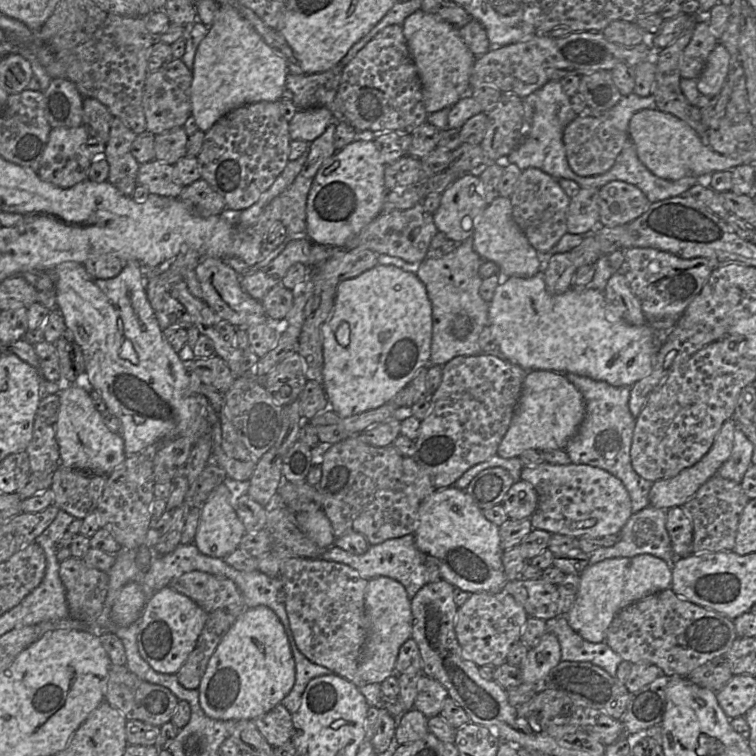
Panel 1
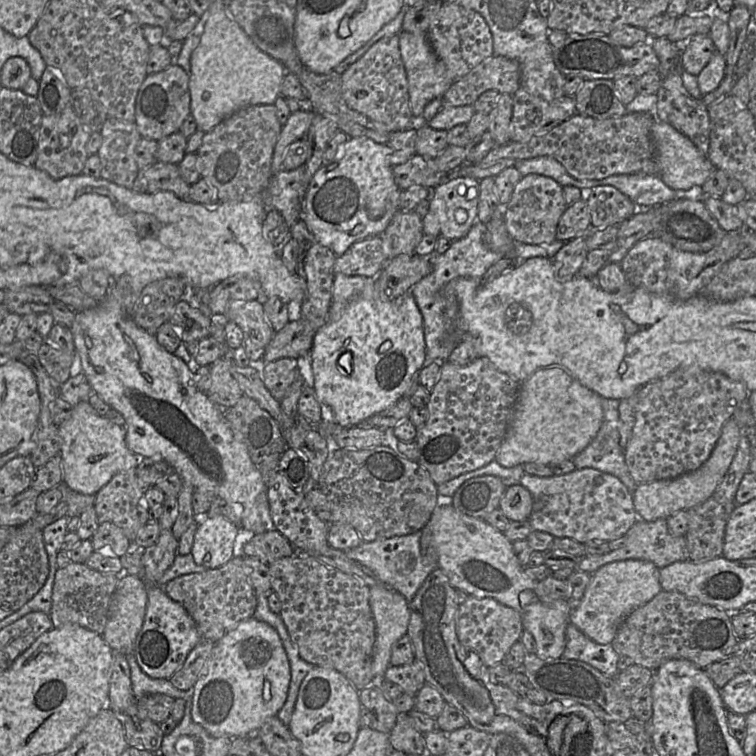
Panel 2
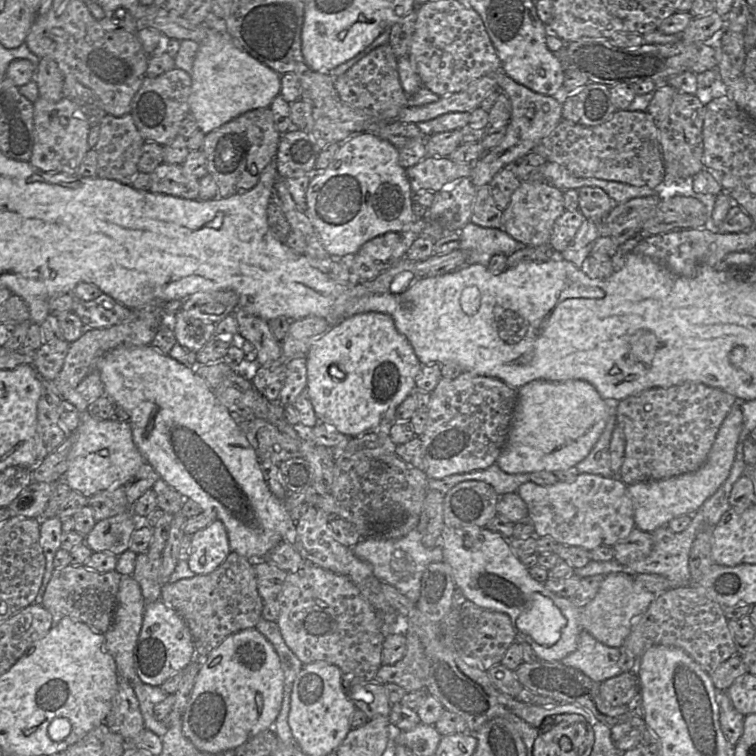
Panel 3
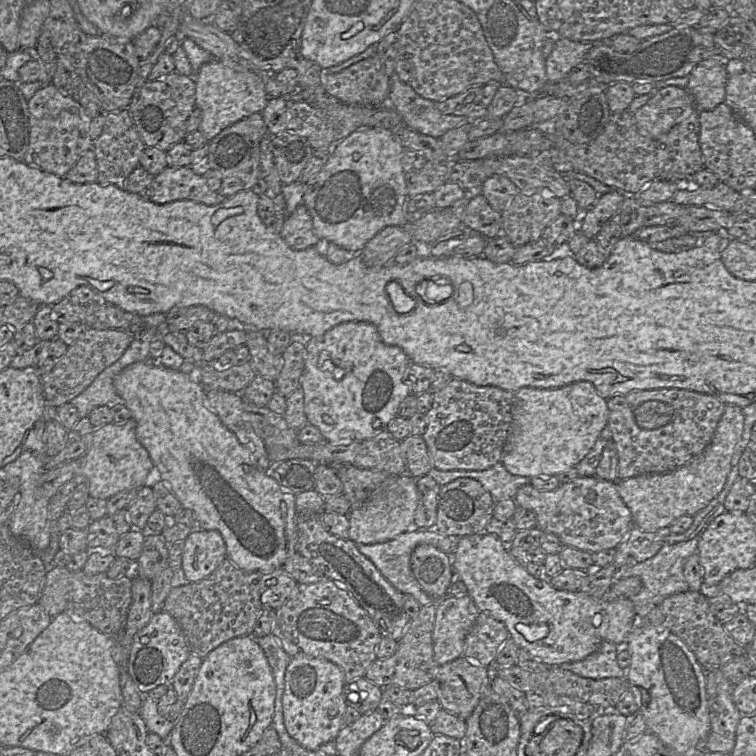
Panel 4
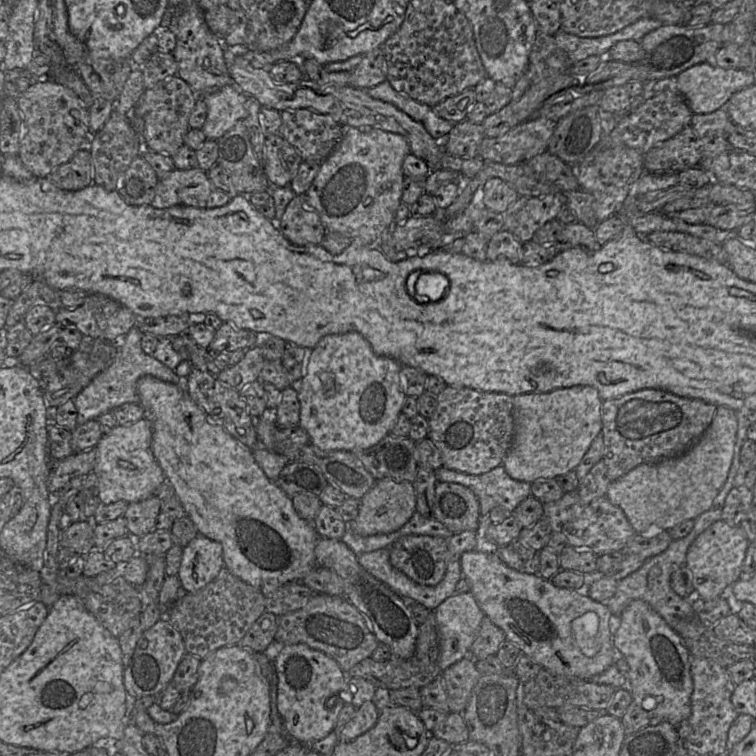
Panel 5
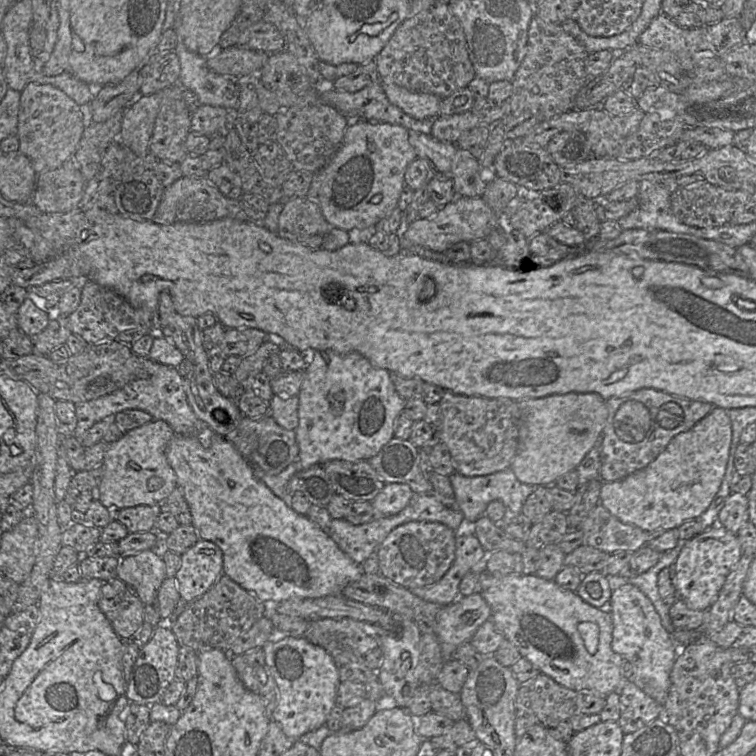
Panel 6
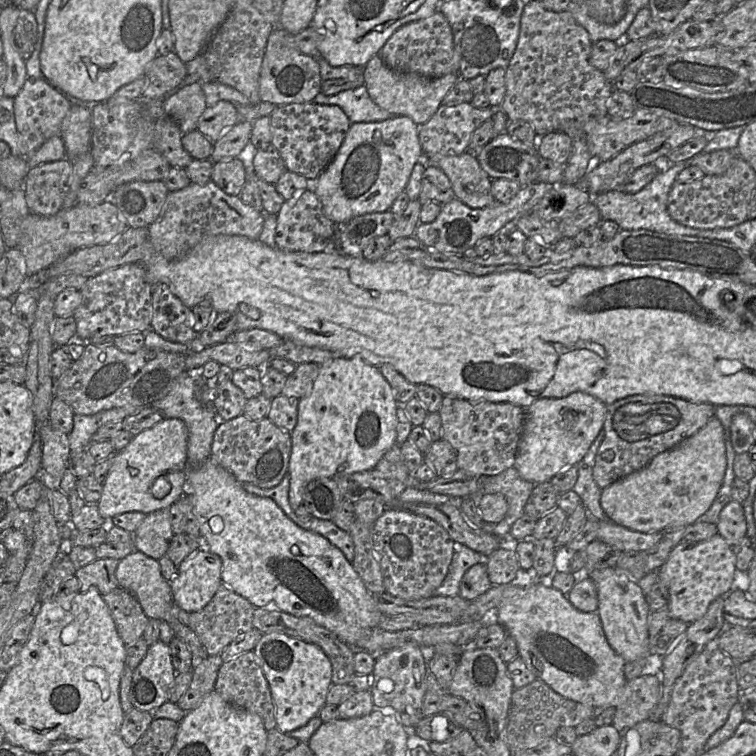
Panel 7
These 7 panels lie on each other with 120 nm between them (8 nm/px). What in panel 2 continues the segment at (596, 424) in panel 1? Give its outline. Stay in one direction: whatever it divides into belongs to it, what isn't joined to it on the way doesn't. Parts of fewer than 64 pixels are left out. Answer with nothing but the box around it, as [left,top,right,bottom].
[573,397,637,493]

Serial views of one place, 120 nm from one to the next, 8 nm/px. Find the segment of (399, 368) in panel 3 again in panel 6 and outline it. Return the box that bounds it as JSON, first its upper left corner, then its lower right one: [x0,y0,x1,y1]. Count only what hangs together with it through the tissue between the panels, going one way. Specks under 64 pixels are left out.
[295,350,405,469]

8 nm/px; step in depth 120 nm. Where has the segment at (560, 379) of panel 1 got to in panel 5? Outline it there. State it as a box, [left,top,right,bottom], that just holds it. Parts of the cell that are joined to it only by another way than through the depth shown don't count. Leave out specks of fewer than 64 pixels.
[503,385,602,484]

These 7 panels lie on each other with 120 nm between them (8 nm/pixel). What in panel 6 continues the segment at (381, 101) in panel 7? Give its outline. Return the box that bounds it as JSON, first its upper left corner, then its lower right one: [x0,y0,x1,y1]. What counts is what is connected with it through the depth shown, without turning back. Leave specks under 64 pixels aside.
[379,79,442,120]

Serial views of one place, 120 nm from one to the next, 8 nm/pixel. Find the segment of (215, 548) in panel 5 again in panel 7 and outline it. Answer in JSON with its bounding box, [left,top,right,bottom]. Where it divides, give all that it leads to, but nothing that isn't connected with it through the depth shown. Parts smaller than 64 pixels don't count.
[170,549,222,613]

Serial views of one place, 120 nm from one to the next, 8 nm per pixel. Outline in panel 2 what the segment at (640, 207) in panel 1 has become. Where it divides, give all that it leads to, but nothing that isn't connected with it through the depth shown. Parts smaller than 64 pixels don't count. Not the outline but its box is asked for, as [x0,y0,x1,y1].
[584,185,639,228]

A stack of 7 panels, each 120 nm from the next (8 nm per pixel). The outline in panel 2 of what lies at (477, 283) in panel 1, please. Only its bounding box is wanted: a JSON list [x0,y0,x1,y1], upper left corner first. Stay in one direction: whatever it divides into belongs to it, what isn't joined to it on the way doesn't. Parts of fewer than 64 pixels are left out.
[411,221,503,362]

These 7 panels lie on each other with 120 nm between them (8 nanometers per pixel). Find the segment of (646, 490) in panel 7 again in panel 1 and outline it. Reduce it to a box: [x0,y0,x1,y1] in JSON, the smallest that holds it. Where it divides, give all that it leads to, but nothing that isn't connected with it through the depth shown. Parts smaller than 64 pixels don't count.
[649,418,736,510]

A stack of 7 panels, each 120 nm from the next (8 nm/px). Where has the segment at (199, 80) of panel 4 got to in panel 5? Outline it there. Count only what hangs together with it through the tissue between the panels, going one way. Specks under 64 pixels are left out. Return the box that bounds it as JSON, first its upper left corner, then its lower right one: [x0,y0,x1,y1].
[201,84,247,141]

